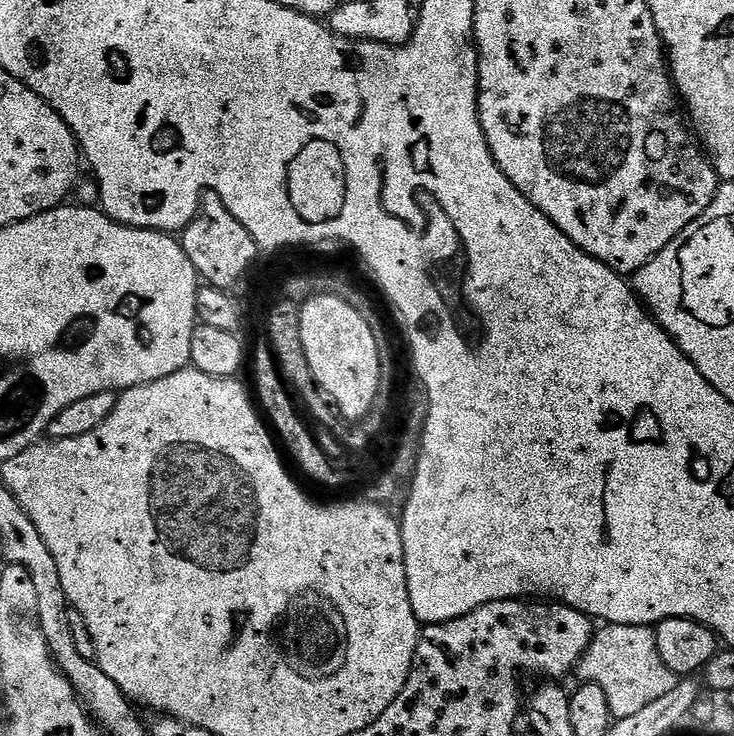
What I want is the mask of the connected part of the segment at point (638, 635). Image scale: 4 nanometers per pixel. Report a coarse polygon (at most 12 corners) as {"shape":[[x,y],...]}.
{"shape":[[650,626],[599,627],[581,683],[613,719],[633,716],[679,677]]}

